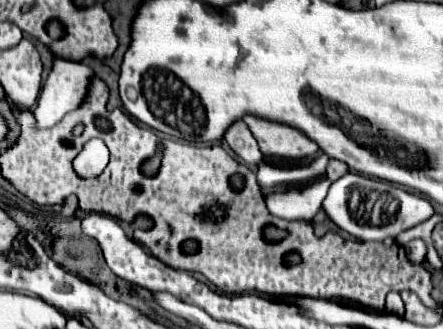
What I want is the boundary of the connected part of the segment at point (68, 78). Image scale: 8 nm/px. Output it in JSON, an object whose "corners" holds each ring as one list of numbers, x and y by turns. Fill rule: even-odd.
{"corners":[[55,58,53,70,43,84,41,96,37,100,35,114,35,128,47,130,59,124,67,112,75,110,81,100,87,94,89,78,93,76,93,70,81,62,69,62,63,58],[47,116,55,122,47,122]]}

